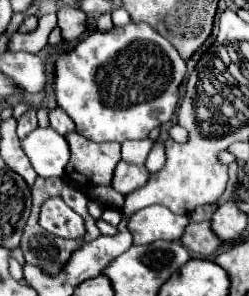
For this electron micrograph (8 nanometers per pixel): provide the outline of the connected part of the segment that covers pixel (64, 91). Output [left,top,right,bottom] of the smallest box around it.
[55,22,187,142]

